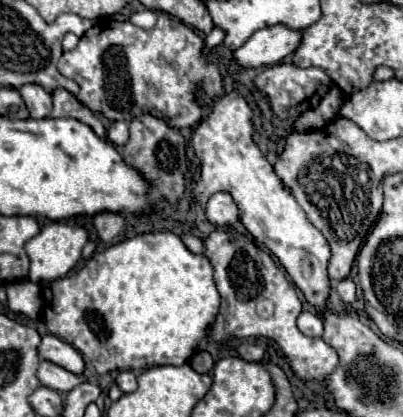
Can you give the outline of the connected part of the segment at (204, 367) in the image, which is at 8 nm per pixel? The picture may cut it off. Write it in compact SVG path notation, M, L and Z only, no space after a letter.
M198 352L198 354L194 354L194 358L190 360L190 364L192 364L192 368L196 372L210 374L212 372L212 366L214 366L214 360L212 360L212 356L208 352Z

